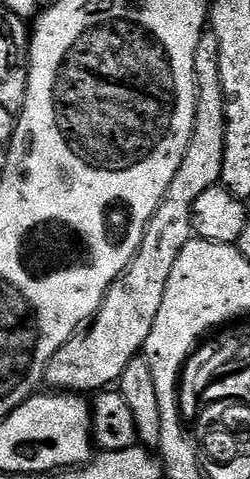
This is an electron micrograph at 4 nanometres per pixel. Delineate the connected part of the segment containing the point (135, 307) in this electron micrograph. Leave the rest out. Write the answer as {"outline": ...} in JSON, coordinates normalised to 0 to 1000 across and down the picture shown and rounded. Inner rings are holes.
{"outline":[[[836,63],[816,65],[788,96],[780,169],[796,182],[796,203],[772,280],[740,313],[740,330],[644,430],[628,430],[532,547],[484,582],[448,593],[416,614],[412,637],[380,653],[344,691],[288,701],[280,714],[244,731],[228,731],[228,739],[212,739],[212,747],[192,756],[180,779],[192,812],[304,823],[380,823],[400,814],[440,812],[484,789],[500,764],[516,764],[516,756],[532,756],[540,745],[576,733],[580,720],[604,708],[612,672],[628,664],[628,647],[644,647],[644,622],[660,622],[660,595],[676,589],[676,572],[692,566],[724,522],[740,522],[740,505],[772,497],[772,438],[788,413],[804,413],[820,397],[864,390],[892,374],[908,215],[892,203],[876,152],[868,71]]]}

